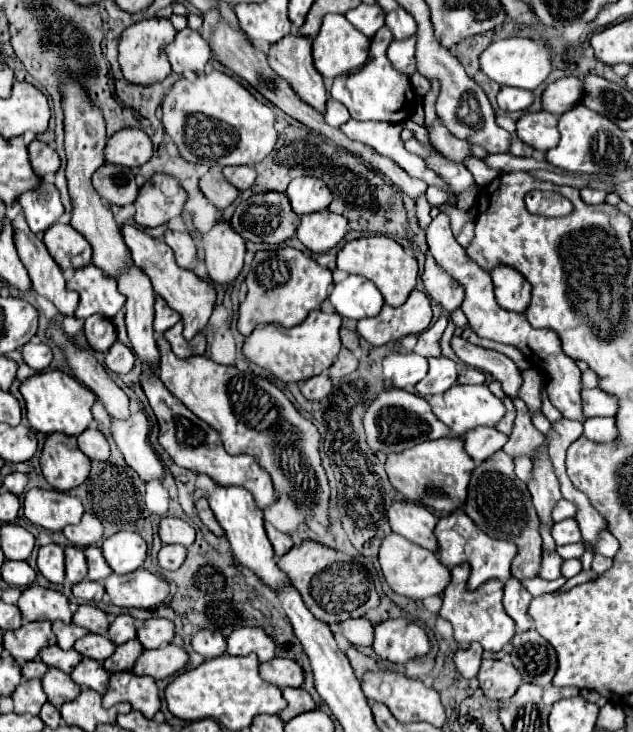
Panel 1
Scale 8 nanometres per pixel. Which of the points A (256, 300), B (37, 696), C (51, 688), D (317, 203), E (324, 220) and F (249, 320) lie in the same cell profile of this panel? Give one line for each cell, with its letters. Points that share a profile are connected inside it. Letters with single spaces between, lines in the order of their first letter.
A F
B
C
D
E

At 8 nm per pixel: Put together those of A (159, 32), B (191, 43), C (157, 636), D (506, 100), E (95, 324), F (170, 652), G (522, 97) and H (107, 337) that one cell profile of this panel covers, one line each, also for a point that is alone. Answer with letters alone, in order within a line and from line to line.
A
B
C
D G
E H
F

